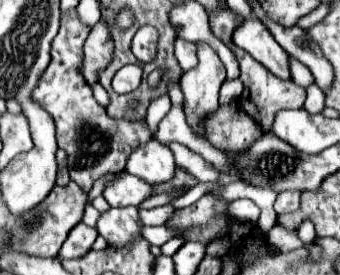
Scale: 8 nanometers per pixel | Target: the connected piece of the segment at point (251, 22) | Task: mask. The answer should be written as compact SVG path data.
M247 18L233 34L233 42L261 62L271 74L289 80L289 54L275 42L269 30L257 18Z

